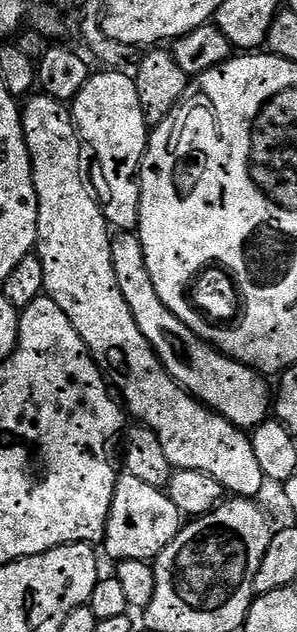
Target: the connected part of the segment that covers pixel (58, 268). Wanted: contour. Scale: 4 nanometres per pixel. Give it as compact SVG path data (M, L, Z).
M28 96L22 102L21 116L25 143L31 156L33 183L39 196L37 255L41 259L41 267L45 267L44 294L51 297L53 303L57 303L57 307L65 311L65 315L69 315L69 323L77 327L77 335L81 335L81 339L86 343L91 358L103 370L108 382L116 390L119 388L123 392L122 400L125 402L126 412L130 416L132 413L136 422L157 431L157 439L161 439L161 447L165 447L165 456L176 470L196 469L208 473L223 484L228 494L239 499L258 498L258 493L262 491L263 485L265 486L265 478L257 463L257 455L253 455L250 436L226 421L221 414L207 408L167 374L149 339L141 335L141 327L137 327L133 311L129 311L129 303L125 303L125 295L121 295L121 287L117 287L117 275L113 275L111 258L113 233L101 211L96 194L89 188L88 182L87 185L83 182L83 165L79 162L81 138L75 128L75 118L71 116L70 108L52 97L35 96Z

